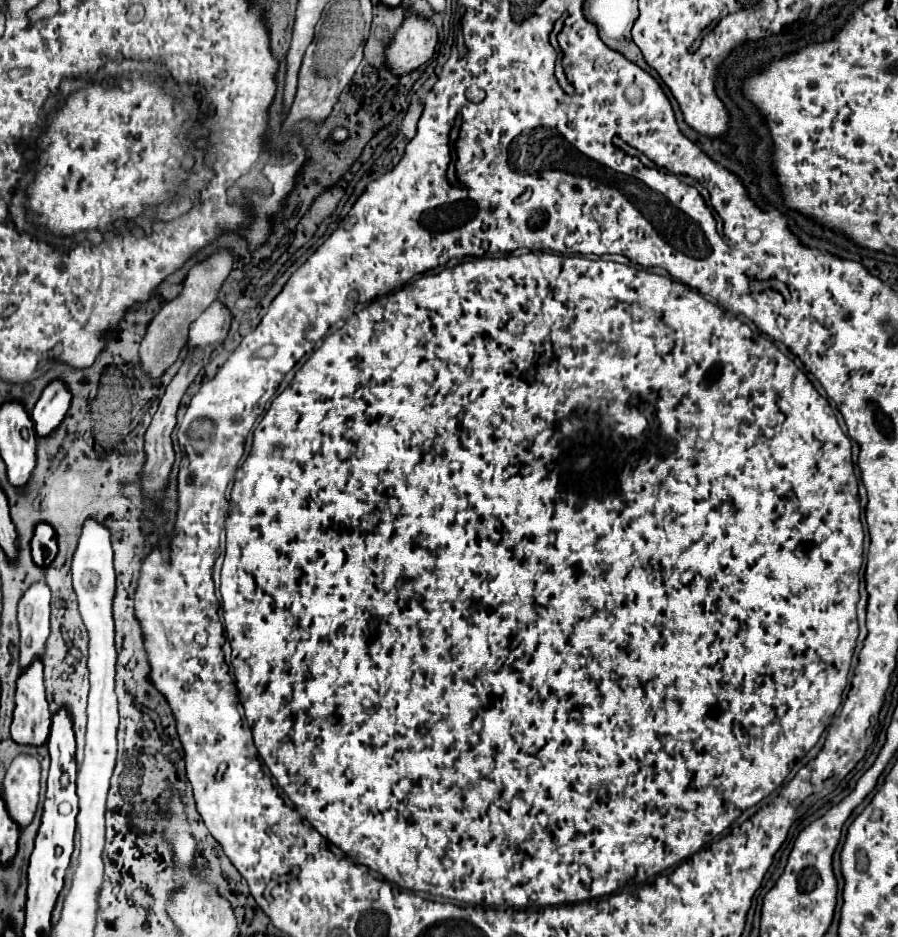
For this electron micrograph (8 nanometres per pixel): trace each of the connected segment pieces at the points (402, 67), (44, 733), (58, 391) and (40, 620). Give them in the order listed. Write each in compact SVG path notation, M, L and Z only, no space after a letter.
M407 18L401 24L401 30L397 30L393 42L387 48L389 68L395 74L401 74L401 76L415 70L415 68L419 68L421 64L427 63L438 55L445 55L447 60L448 54L439 43L439 34L435 30L435 26L431 22L425 22L423 18Z
M35 660L29 670L23 670L17 678L11 736L17 744L41 746L47 742L49 728L51 712L45 700L43 662Z
M53 380L45 386L41 398L31 410L31 418L35 422L37 436L51 434L63 420L67 408L71 404L71 392L65 382Z
M35 582L19 600L21 668L27 668L35 658L43 656L49 636L49 596L47 582Z

